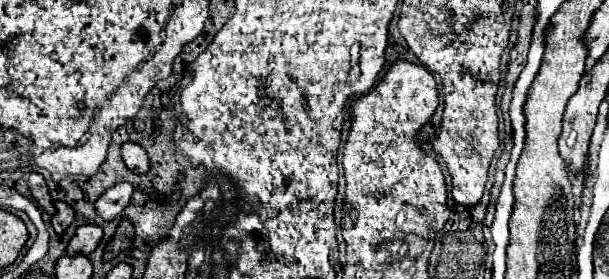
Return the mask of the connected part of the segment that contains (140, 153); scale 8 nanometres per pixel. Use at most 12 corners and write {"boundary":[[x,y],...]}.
{"boundary":[[135,143],[121,147],[123,163],[141,175],[149,169],[149,157]]}

